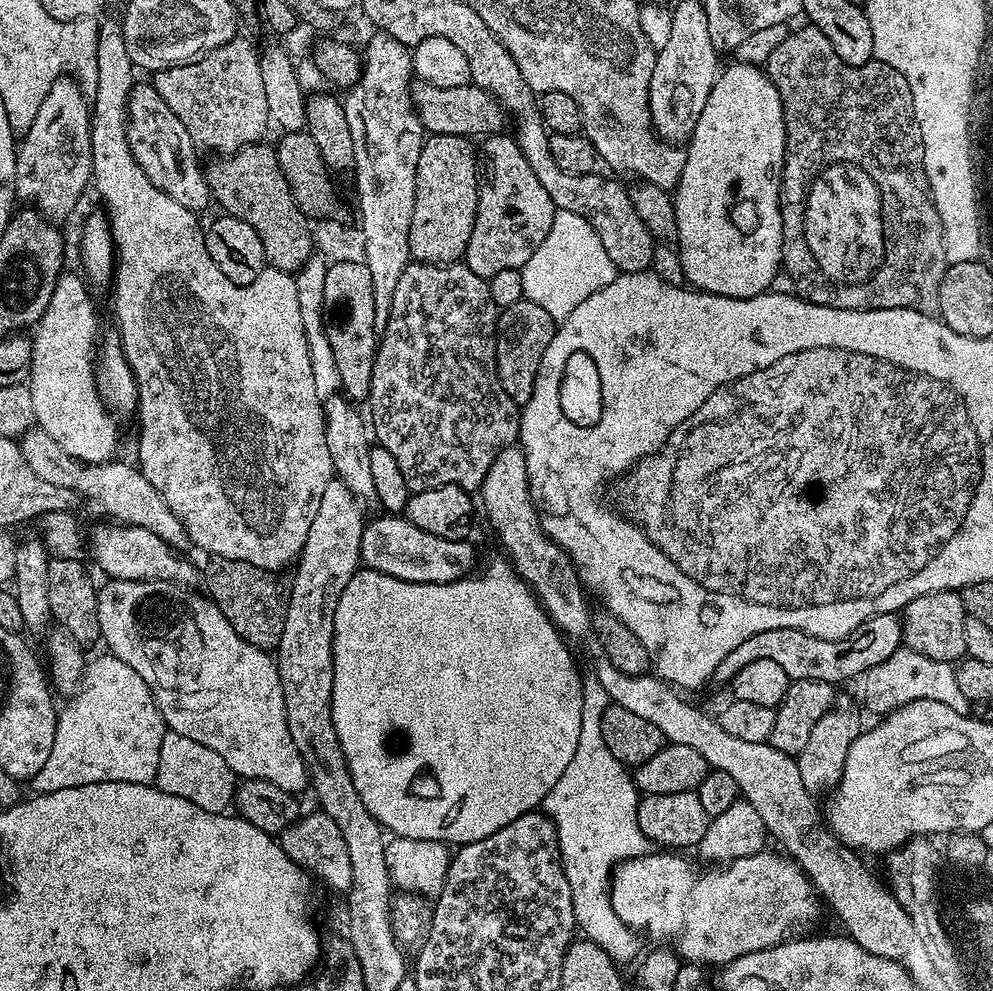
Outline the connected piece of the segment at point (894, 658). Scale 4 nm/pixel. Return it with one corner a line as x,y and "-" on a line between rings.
901,647
890,658
880,662
862,678
862,702
874,716
885,716
910,701
930,700
942,702
952,710
965,713
970,702
958,687
955,667
938,659
926,658
925,655

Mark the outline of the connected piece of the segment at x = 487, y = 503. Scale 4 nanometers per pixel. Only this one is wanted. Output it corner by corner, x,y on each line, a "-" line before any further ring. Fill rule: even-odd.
509,445
496,455
478,489
478,495
499,542
508,552
506,554
512,567
535,593
552,623
569,639
591,639
593,611
586,602
586,590
567,552
553,543
541,529
529,494
524,453
517,445

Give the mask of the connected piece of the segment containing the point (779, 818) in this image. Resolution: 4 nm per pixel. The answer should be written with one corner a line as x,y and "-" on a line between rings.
599,657
594,669
594,675
604,686
611,703
616,703
633,711
643,719
648,719
658,727
664,738
671,744
689,746
704,757
708,766
717,772
730,775
733,778
737,791
742,798
753,806
762,818
765,831
772,835
784,846
783,851
796,863
813,884
813,889
830,904
843,926
849,939
858,942
868,953
884,957
886,954
886,938
892,936
892,944
914,944
916,940
912,920
906,911
895,900
891,891
864,866
863,860
855,849
847,848
823,822
822,814
813,800
813,795
802,783
802,776
798,771
795,757
783,754
776,750
768,741
762,743
743,741
722,729
720,722
700,710
698,707
682,700
680,695
667,681
663,681
654,674
628,676
618,670
607,657

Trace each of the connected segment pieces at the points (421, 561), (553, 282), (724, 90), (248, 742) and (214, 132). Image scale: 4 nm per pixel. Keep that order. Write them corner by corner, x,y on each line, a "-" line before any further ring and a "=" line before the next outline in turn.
382,514
380,518
365,523
360,542
361,563
379,573
400,581
423,584
449,584
471,573
474,548
467,539
439,538
414,526
407,517
398,514
=
557,210
550,234
546,234
542,246
530,254
530,262
524,264
520,273
524,299
542,306
552,320
559,322
567,318
581,302
586,302
590,294
602,290
602,286
611,282
618,269
614,262
610,262
606,250
602,250
602,242
586,218
=
732,64
725,72
723,69
687,141
686,166
682,166
682,178
674,189
678,218
675,247
680,254
685,281
693,289
743,300
761,296
771,289
774,274
781,271
784,254
780,177
784,174
785,150
782,98
767,71
752,64
=
109,579
108,584
100,584
96,594
96,613
100,623
100,640
108,643
107,651
116,656
130,670
138,670
142,682
152,691
154,702
162,714
165,725
171,731
182,734
186,738
194,738
194,742
202,742
202,746
210,746
214,754
222,754
226,766
235,772
237,777
245,780
261,780
262,782
274,782
282,790
293,794
300,794
300,791
309,787
308,768
302,762
302,754
294,746
294,738
290,738
290,726
286,726
286,706
282,698
282,682
278,678
275,659
265,649
255,648
248,640
242,639
230,626
230,622
218,610
218,606
208,599
207,595
196,590
189,590
187,587
161,580
113,580
=
237,38
222,46
203,53
195,62
177,64
174,68
164,68
155,73
154,83
162,102
174,110
178,122
186,126
192,144
201,153
231,154
242,146
254,144
265,139
264,131
270,128
266,110
266,93
262,87
262,70
260,69
260,52
248,40

